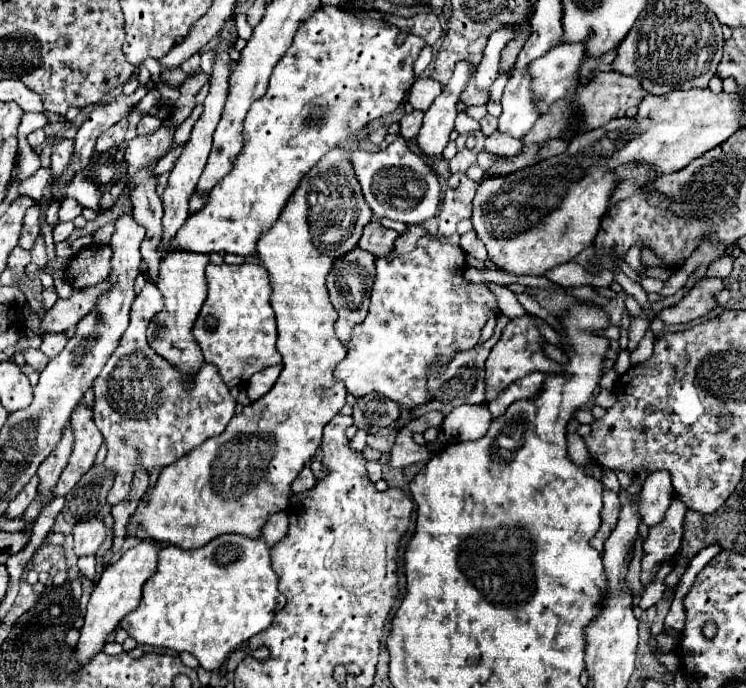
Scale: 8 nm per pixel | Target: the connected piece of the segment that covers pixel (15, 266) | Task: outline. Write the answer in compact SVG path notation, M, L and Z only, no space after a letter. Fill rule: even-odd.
M19 246L9 254L9 268L15 274L21 274L29 262L31 262L31 254L27 250L21 250Z

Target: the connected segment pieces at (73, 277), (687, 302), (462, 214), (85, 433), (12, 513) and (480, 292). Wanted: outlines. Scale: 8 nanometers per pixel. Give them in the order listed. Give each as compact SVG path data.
M91 246L85 248L79 258L75 258L67 270L67 280L73 288L95 286L105 280L111 270L111 248L109 246Z
M703 278L699 280L691 292L685 294L685 298L671 308L665 308L659 318L665 324L687 324L695 318L701 318L709 314L715 308L715 294L723 290L721 278Z
M465 172L451 174L447 192L439 210L439 236L449 238L463 218L471 218L471 202L477 192L477 182L469 180Z
M79 404L79 408L75 408L71 426L75 434L75 448L59 482L51 490L53 496L65 496L79 482L79 478L93 466L95 456L103 444L103 436L93 422L93 410L85 404Z
M21 492L21 494L11 502L11 506L9 506L9 510L7 510L5 518L7 518L7 520L23 518L23 514L25 514L27 506L31 504L31 500L33 500L33 498L29 498L29 496L27 496L27 492Z
M407 224L407 230L397 236L393 250L387 256L375 256L375 284L371 288L369 314L363 324L355 326L347 356L335 370L335 382L343 382L355 398L375 392L391 398L405 410L415 410L431 402L433 396L427 390L429 366L445 368L457 352L469 350L479 342L481 328L489 318L499 316L495 294L485 284L467 282L463 270L465 252L461 246L441 242L423 224Z

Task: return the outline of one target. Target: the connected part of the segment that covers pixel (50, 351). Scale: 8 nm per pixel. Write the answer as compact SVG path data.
M49 332L43 336L43 344L41 344L41 352L47 354L49 358L55 358L67 344L67 334L65 332Z

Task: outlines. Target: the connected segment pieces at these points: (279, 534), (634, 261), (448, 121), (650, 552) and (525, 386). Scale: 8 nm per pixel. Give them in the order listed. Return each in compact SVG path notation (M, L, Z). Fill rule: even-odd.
M279 512L279 514L273 514L269 518L269 522L265 524L263 528L263 538L269 546L275 546L277 542L281 542L287 534L287 526L289 526L289 520L287 520L287 514L285 512Z
M633 246L633 248L627 252L627 256L625 256L625 262L627 262L637 274L645 272L645 268L641 266L641 248L643 248L643 246Z
M459 62L459 66L455 68L455 72L453 72L449 84L445 86L445 90L435 98L431 108L425 112L423 126L421 126L415 142L421 150L421 154L431 160L431 162L427 162L427 166L433 172L437 172L435 162L443 160L443 150L449 142L449 134L455 128L455 116L457 116L455 104L459 100L461 90L469 82L471 74L473 74L473 68Z
M677 498L671 502L665 518L661 520L661 524L653 528L649 528L647 538L643 540L643 550L645 556L641 560L641 592L633 594L633 606L639 604L645 588L651 584L651 572L655 570L657 564L669 560L671 556L675 556L675 552L681 546L681 538L683 538L683 520L685 520L685 512L687 508L683 506L683 502L679 502Z
M527 374L527 378L513 382L499 398L495 398L495 402L487 404L491 416L499 418L517 400L533 400L541 392L543 382L545 382L545 374Z

